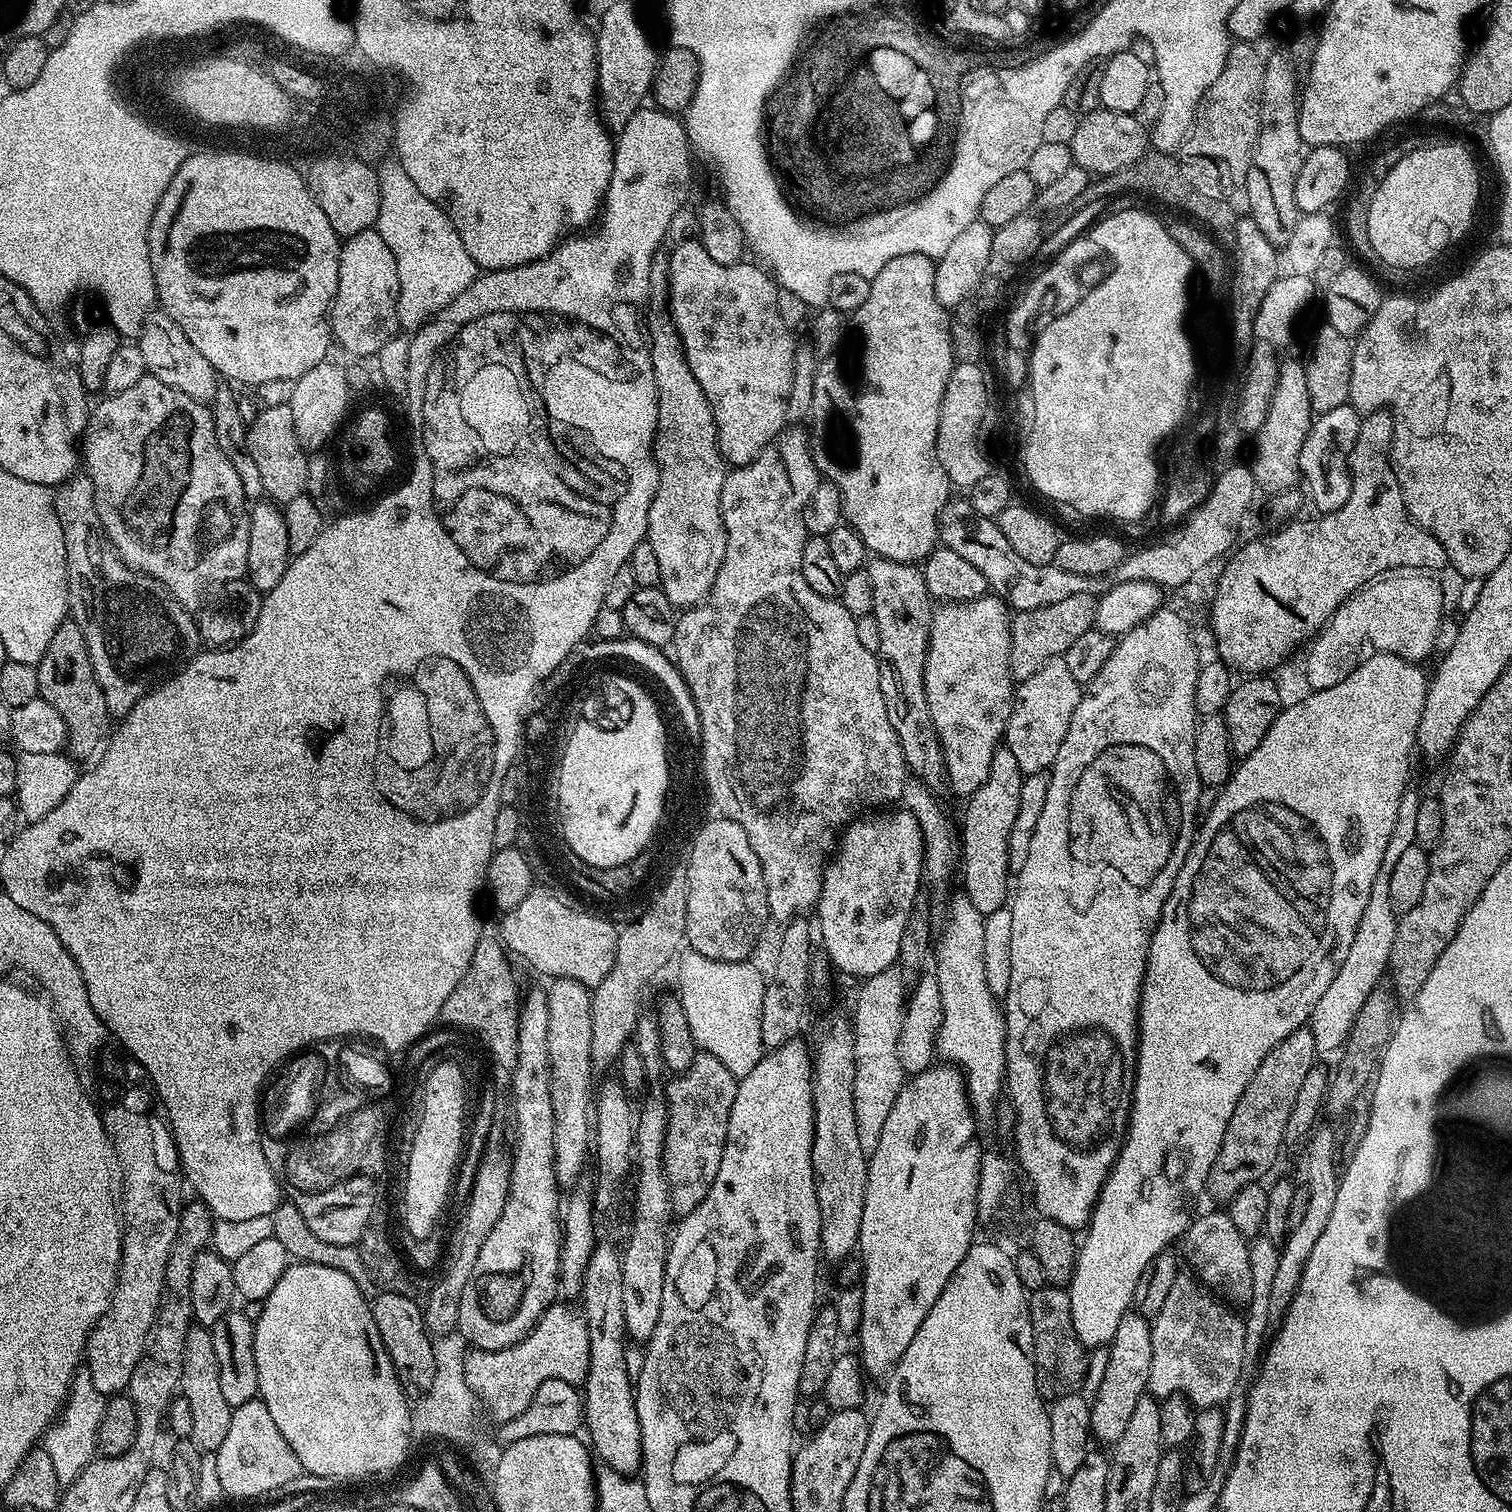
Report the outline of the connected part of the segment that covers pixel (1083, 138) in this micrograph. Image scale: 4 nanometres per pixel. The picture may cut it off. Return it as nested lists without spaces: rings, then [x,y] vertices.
[[[1103,106],[1079,117],[1071,142],[1072,163],[1097,177],[1110,175],[1116,170],[1138,162],[1150,148],[1150,132],[1131,112],[1115,112]]]

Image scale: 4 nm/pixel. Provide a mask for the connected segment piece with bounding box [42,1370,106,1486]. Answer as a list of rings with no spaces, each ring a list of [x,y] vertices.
[[[86,1370],[77,1371],[59,1416],[52,1421],[42,1437],[42,1447],[46,1454],[50,1454],[50,1463],[54,1465],[54,1474],[58,1476],[61,1486],[72,1484],[74,1478],[78,1478],[78,1474],[82,1474],[85,1466],[97,1455],[96,1439],[105,1403],[106,1397],[94,1390],[90,1374]]]

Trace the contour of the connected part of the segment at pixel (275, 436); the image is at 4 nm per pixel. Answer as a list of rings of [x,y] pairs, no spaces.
[[[287,403],[272,404],[269,408],[260,408],[254,419],[248,424],[246,446],[250,446],[250,455],[258,466],[262,477],[264,496],[277,505],[285,506],[292,498],[305,493],[306,466],[309,453],[300,445],[294,434],[294,418]]]

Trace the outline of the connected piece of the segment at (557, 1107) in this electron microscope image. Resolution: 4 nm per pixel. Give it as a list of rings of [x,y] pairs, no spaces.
[[[556,978],[547,985],[548,1033],[546,1050],[550,1054],[550,1106],[554,1106],[554,1170],[556,1182],[561,1189],[573,1187],[572,1180],[580,1176],[584,1159],[590,1156],[590,1137],[594,1128],[590,1123],[590,1113],[594,1108],[594,1069],[590,1058],[590,1034],[592,1033],[592,992],[582,982],[570,978]]]

